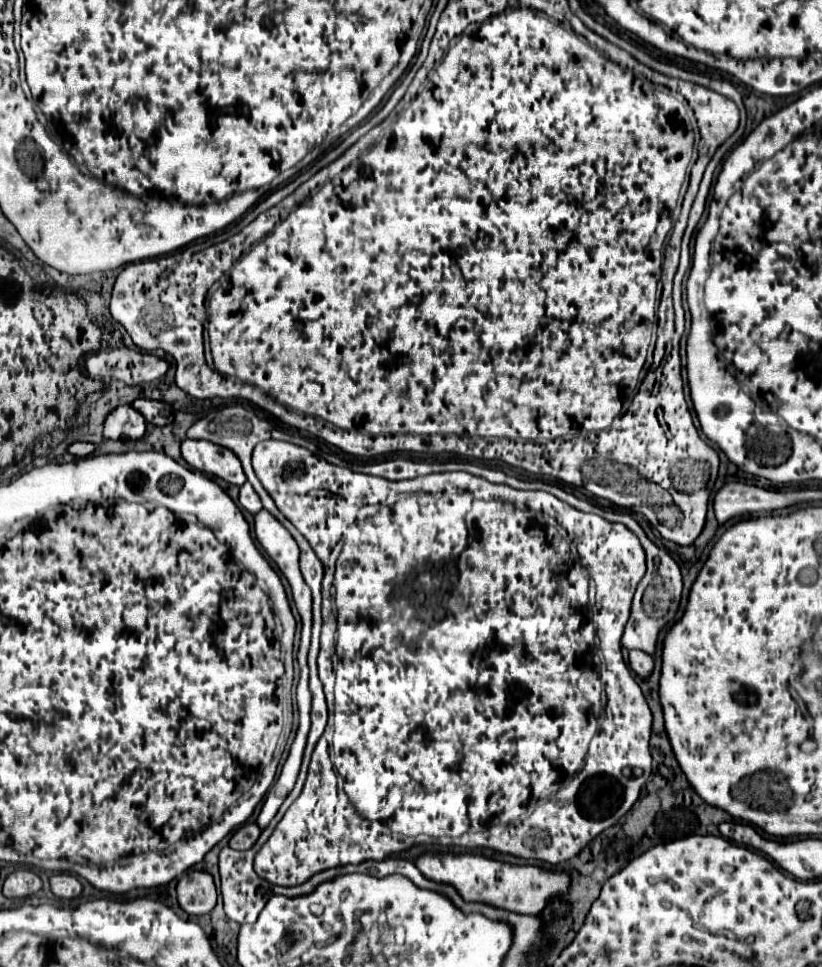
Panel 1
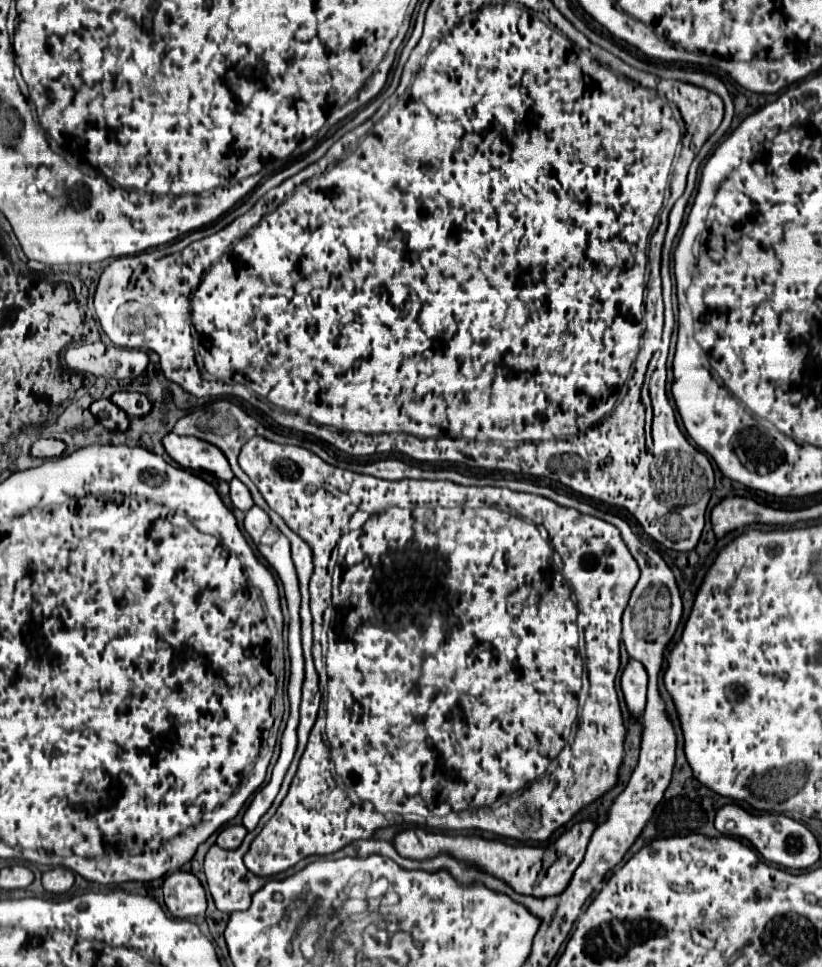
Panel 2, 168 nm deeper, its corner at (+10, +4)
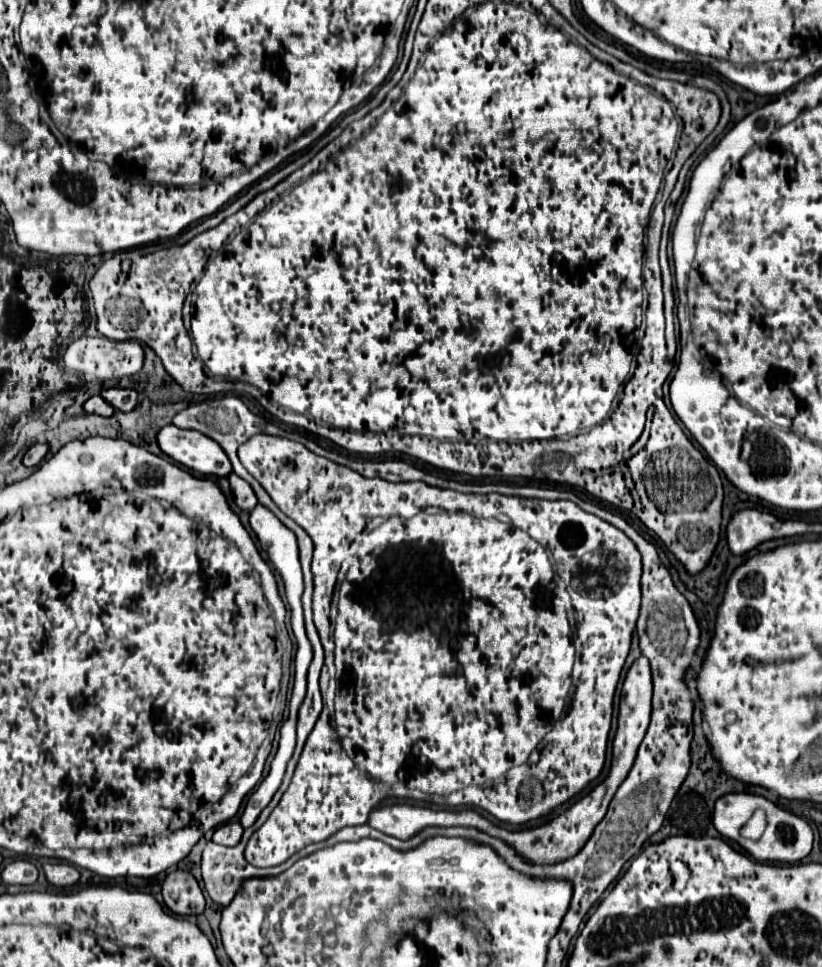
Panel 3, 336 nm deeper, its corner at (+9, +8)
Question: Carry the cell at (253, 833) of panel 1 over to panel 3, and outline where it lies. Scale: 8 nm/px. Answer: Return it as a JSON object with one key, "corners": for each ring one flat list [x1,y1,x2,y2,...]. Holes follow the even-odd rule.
{"corners":[[228,821,228,823,220,825,220,827,216,827,216,831,214,831,214,835,212,835,212,841,218,843,218,845,234,847,234,845,240,841,242,831,244,831,244,829,242,829,242,825,240,825,238,821]]}

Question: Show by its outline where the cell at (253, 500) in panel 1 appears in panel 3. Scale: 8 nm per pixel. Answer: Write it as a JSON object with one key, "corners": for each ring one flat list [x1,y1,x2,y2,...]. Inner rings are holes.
{"corners":[[230,473,230,475,228,475,228,481,230,481,232,495,234,495,234,503,236,503,240,509,252,511,252,509,258,505,258,499,256,499,252,487,250,487,244,479,240,479,236,473]]}

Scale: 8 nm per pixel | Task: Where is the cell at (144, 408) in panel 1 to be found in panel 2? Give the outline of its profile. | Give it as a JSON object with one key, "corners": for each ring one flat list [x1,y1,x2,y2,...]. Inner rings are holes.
{"corners":[[119,391,113,393,111,401,115,401,115,405,119,405,129,417,145,417,151,411,151,401,141,395,141,393,129,393,129,391]]}

